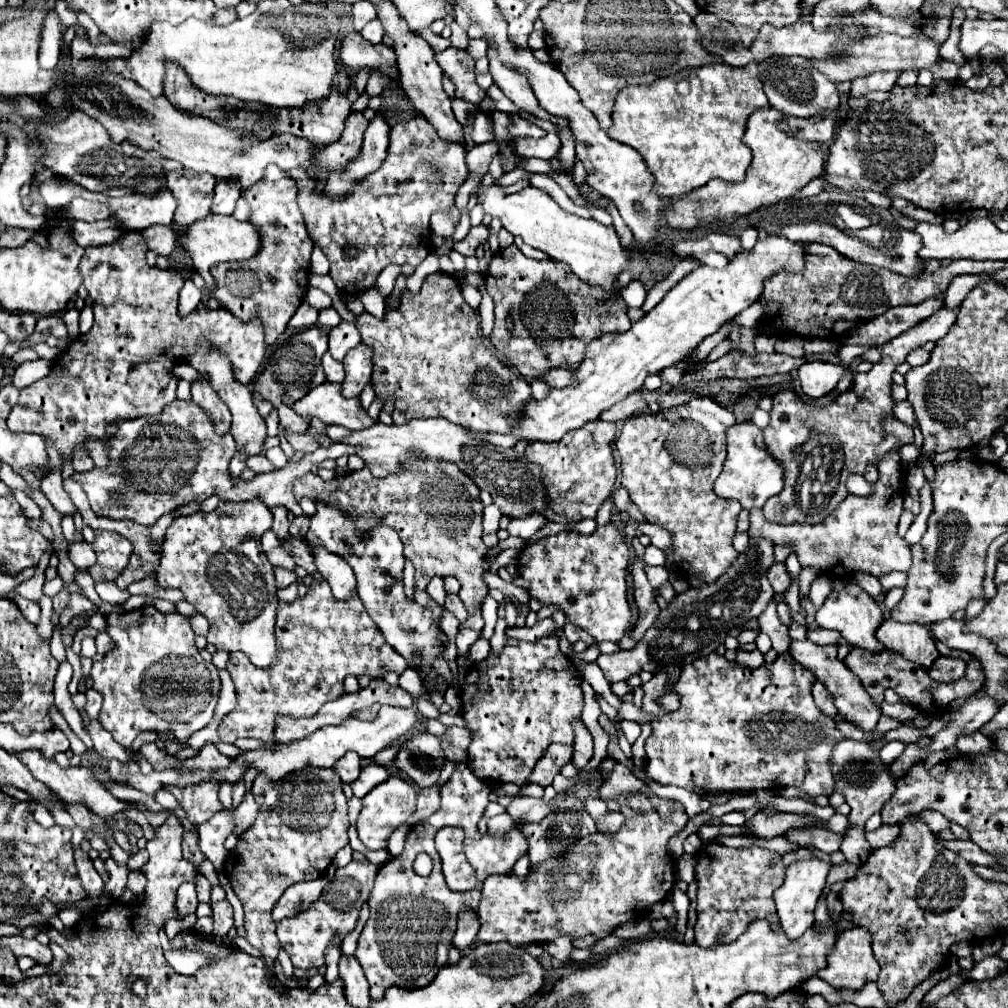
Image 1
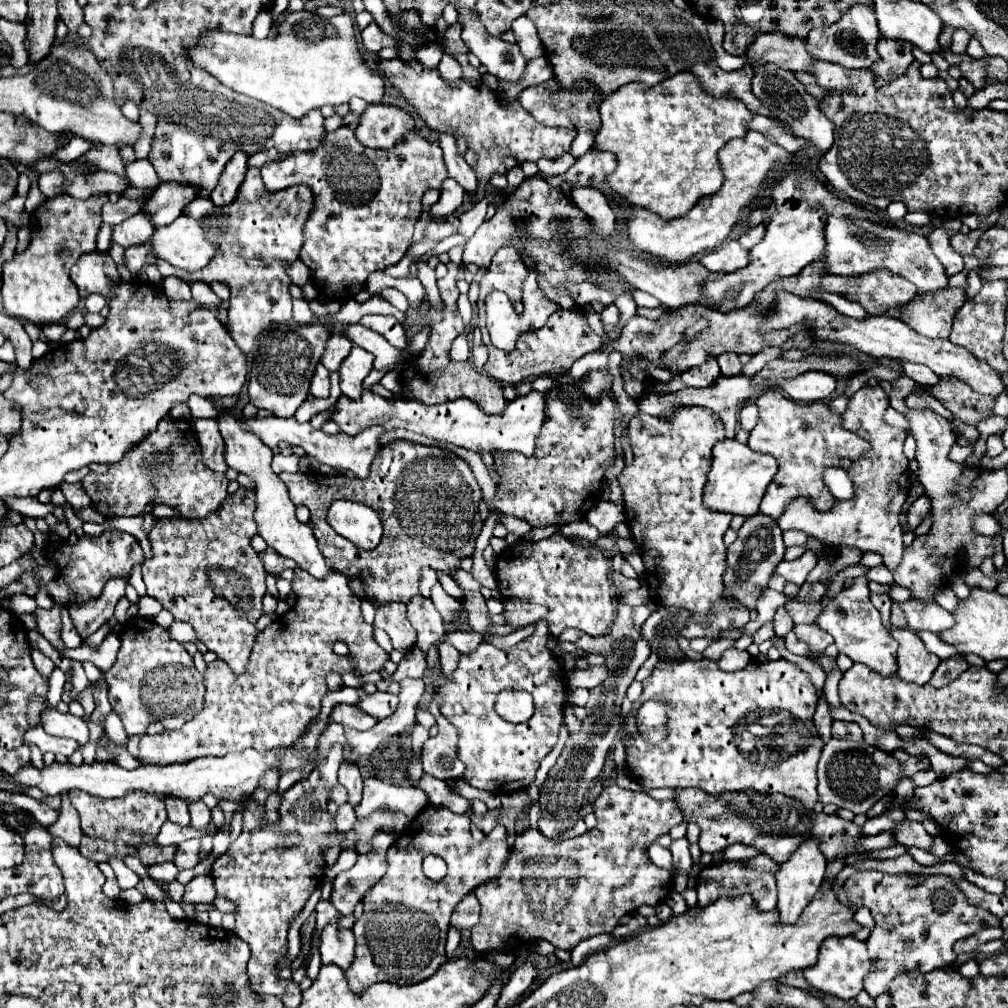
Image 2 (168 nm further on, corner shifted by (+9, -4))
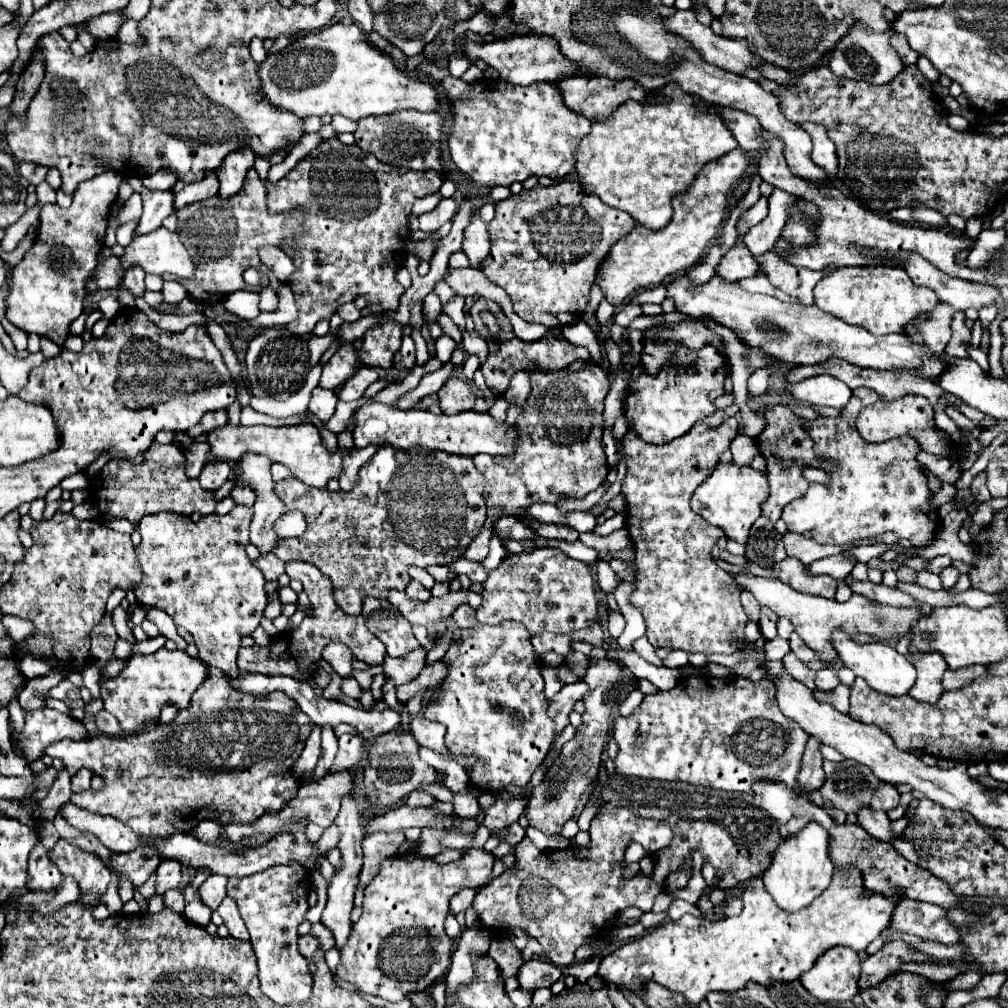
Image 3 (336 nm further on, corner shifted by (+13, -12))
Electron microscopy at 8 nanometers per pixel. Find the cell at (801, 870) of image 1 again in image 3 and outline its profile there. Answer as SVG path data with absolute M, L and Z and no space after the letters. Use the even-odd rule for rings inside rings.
M808 822L802 830L788 836L778 846L770 870L764 872L764 886L782 910L786 912L800 910L828 888L834 874L834 864L830 860L828 846L830 834L818 822Z

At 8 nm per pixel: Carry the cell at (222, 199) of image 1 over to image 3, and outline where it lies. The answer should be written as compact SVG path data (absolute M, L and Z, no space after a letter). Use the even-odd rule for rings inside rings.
M250 148L230 152L222 160L222 166L216 170L220 180L220 192L218 192L220 198L230 198L242 188L246 170L254 164L254 160L256 160L256 154Z

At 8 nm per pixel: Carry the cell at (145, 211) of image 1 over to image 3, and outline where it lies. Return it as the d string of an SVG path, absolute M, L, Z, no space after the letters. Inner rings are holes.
M208 172L202 180L198 182L176 182L174 190L174 208L180 210L182 206L188 206L190 202L200 202L200 200L208 200L212 196L218 194L220 182L216 172Z

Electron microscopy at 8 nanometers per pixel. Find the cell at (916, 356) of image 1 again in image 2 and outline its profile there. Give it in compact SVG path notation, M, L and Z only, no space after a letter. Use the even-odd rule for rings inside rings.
M900 360L900 364L902 364L904 374L906 374L908 378L920 382L920 384L932 384L934 378L936 378L934 372L932 372L930 368L926 368L926 366L922 366L922 364L912 364L912 362L908 362L908 360Z

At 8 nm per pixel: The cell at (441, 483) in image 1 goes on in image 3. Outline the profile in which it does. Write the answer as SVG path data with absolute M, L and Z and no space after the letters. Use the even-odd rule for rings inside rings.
M382 446L376 450L376 454L360 468L358 472L358 480L356 480L356 486L350 490L350 492L344 492L344 490L338 490L338 492L330 492L328 488L310 488L310 486L304 486L302 482L298 482L296 478L284 478L280 482L274 482L274 492L278 494L278 498L282 498L282 502L286 504L288 510L300 510L304 516L306 516L306 522L308 522L308 528L302 536L298 538L286 538L286 540L280 540L272 554L276 554L280 560L288 562L288 560L306 560L306 562L314 562L326 576L330 576L330 580L334 582L334 600L336 604L346 612L346 614L360 614L362 612L362 600L366 596L374 596L374 598L386 598L388 590L406 590L408 582L410 582L410 576L408 576L408 566L416 564L420 568L426 568L426 566L432 566L432 564L450 564L450 562L456 562L466 546L474 540L474 536L480 532L484 520L486 520L486 500L484 500L484 486L482 486L482 474L478 474L472 458L466 458L466 456L456 456L456 454L446 454L442 450L426 450L422 446L416 446L416 448L410 448L410 450L394 450L394 446Z

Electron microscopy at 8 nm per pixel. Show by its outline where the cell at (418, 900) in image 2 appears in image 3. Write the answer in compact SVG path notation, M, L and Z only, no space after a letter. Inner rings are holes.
M468 850L464 858L450 864L436 864L430 858L416 858L412 862L406 862L402 858L382 860L380 872L364 890L364 912L352 926L346 944L340 948L340 964L336 976L340 980L356 984L362 992L380 996L390 1002L400 1002L410 994L422 992L436 984L450 966L452 940L444 932L448 902L462 888L478 888L486 884L492 872L492 864L494 858L486 850Z

